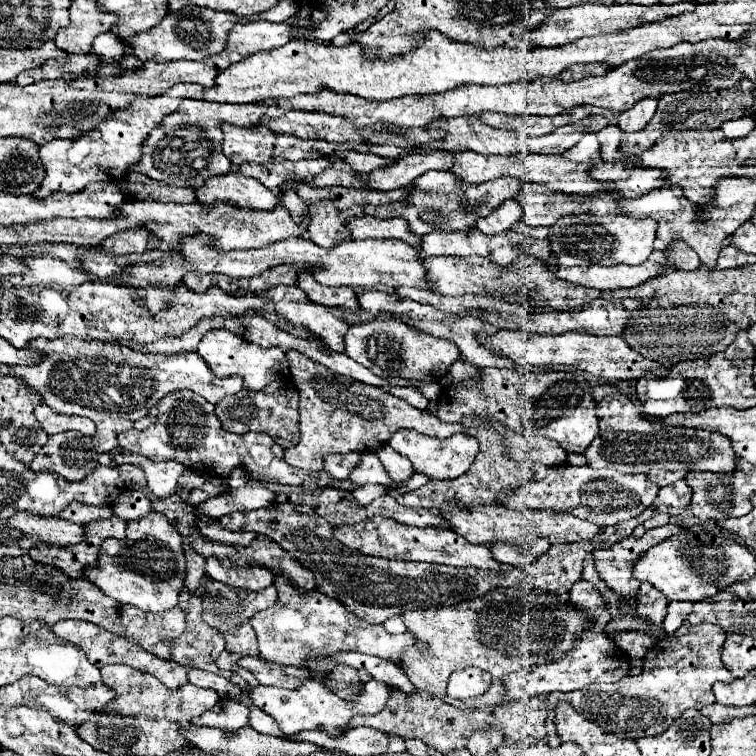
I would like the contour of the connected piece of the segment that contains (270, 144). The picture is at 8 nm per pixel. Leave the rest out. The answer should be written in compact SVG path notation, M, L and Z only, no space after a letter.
M223 125L223 153L229 157L233 165L241 163L269 163L273 159L275 147L275 133L263 125L253 129Z

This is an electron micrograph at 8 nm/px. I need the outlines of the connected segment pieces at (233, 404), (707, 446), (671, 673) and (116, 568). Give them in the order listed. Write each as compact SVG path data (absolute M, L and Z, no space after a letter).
M285 379L285 381L275 381L269 383L265 389L261 391L249 391L249 389L241 389L237 395L229 395L225 399L221 399L215 405L217 411L217 419L221 421L221 427L225 427L225 431L231 433L267 433L269 437L273 437L279 447L295 447L299 443L299 393L295 389L295 383Z
M593 385L593 401L597 401L599 435L585 451L587 465L593 469L613 467L621 473L643 473L649 469L697 469L697 471L723 471L729 473L735 467L735 453L727 437L703 429L665 427L641 417L635 405L611 385Z
M703 623L683 625L674 635L667 637L669 638L655 644L643 658L645 665L641 671L641 679L639 675L635 675L631 679L625 677L617 683L595 683L571 693L549 693L549 715L545 719L547 743L551 747L559 745L553 723L555 705L559 701L569 701L579 713L587 715L603 731L629 739L661 735L685 709L703 709L715 703L715 695L711 691L713 683L733 679L733 673L721 661L721 647L727 639L727 633L717 625Z
M151 511L143 519L131 523L131 537L127 537L125 543L117 539L105 539L105 545L101 547L109 553L109 563L89 567L87 579L105 595L141 611L167 611L179 603L187 569L181 535L169 525L165 515Z

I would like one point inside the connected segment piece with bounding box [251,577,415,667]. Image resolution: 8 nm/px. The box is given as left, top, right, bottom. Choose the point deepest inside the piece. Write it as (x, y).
(300, 626)

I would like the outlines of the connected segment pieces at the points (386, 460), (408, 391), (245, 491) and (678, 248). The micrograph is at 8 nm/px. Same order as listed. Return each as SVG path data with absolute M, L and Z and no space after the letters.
M389 445L377 449L375 453L379 457L379 461L383 463L385 471L389 473L389 477L395 481L395 483L403 483L407 481L411 475L413 475L413 467L411 463L397 451L393 451Z
M381 387L383 391L407 401L409 405L417 407L417 409L425 409L427 407L427 399L421 395L421 391L417 391L417 387Z
M251 481L245 487L229 489L225 495L203 501L199 505L199 509L211 519L219 519L225 513L233 513L233 511L253 511L253 509L269 507L273 503L273 499L275 499L275 495L269 491L269 487L265 483Z
M673 241L669 245L669 255L667 255L671 267L675 269L697 269L699 267L699 257L697 253L687 247L683 241Z

